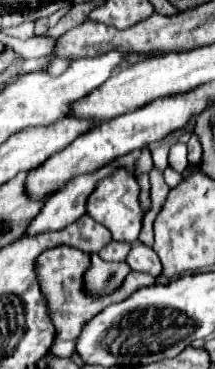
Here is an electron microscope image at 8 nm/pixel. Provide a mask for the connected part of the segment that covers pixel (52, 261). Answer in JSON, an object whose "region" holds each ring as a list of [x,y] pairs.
{"region":[[[65,245],[47,249],[37,259],[39,285],[41,285],[41,291],[47,297],[49,313],[51,313],[51,319],[53,319],[55,329],[57,329],[57,339],[77,339],[81,329],[83,329],[83,325],[85,325],[85,321],[93,319],[97,313],[101,313],[101,309],[105,309],[107,305],[113,305],[117,301],[123,301],[125,297],[129,297],[137,289],[143,289],[143,287],[149,287],[149,285],[155,283],[155,277],[151,277],[151,275],[129,273],[127,279],[123,281],[121,289],[117,289],[113,295],[109,295],[109,297],[95,297],[93,299],[93,297],[89,297],[89,295],[85,295],[81,291],[83,289],[81,275],[87,271],[87,267],[89,267],[89,257],[85,253],[79,253],[77,249],[71,249],[71,247],[65,247]]]}

